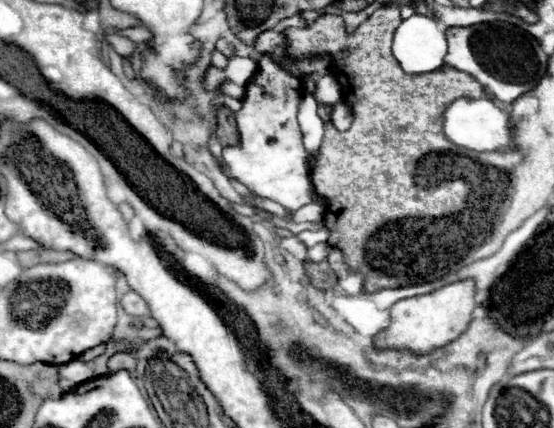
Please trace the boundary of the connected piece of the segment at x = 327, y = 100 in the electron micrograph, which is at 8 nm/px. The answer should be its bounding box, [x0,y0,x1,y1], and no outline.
[314,77,342,105]

